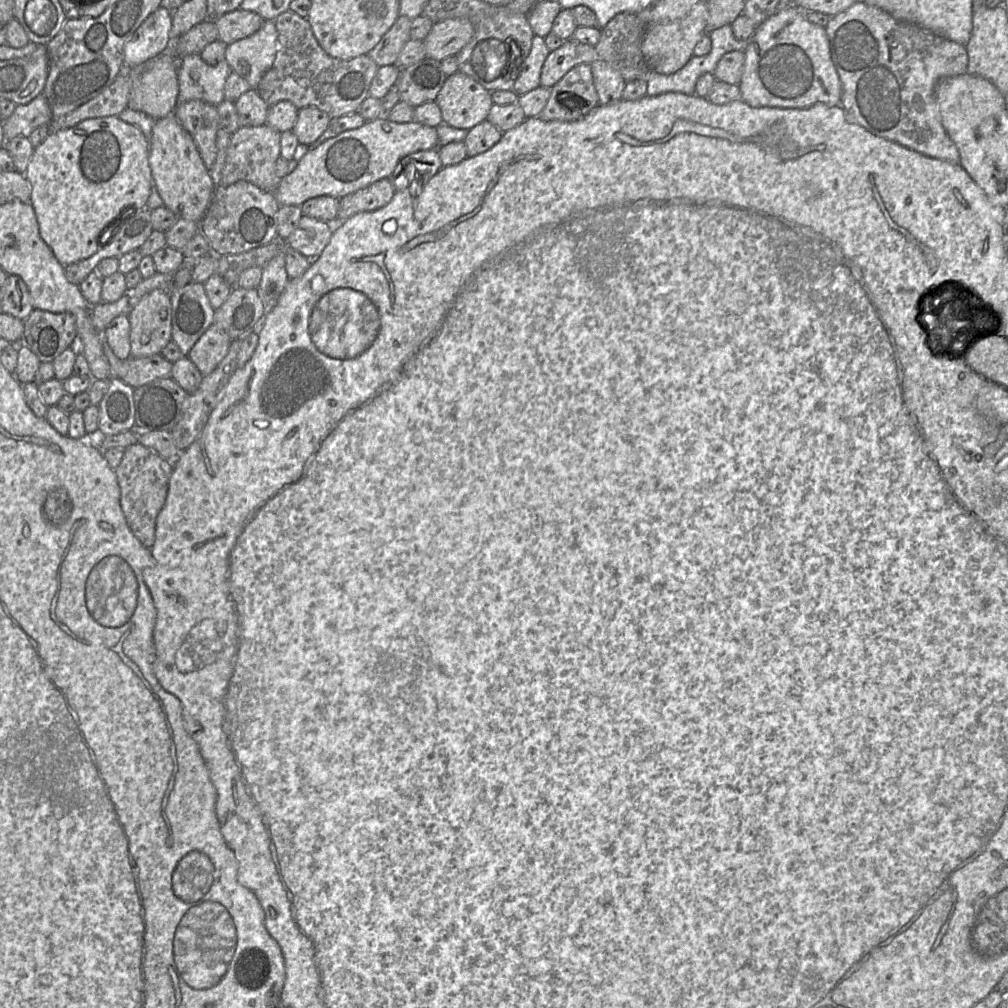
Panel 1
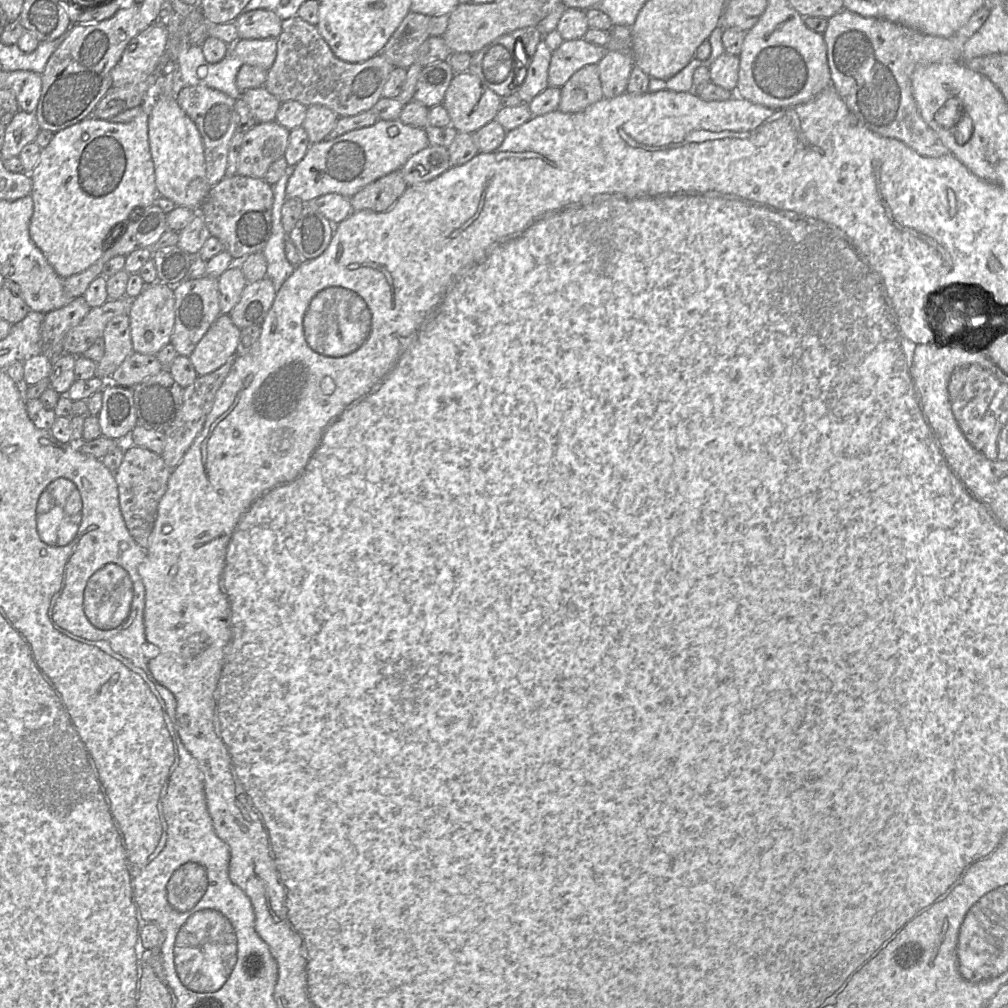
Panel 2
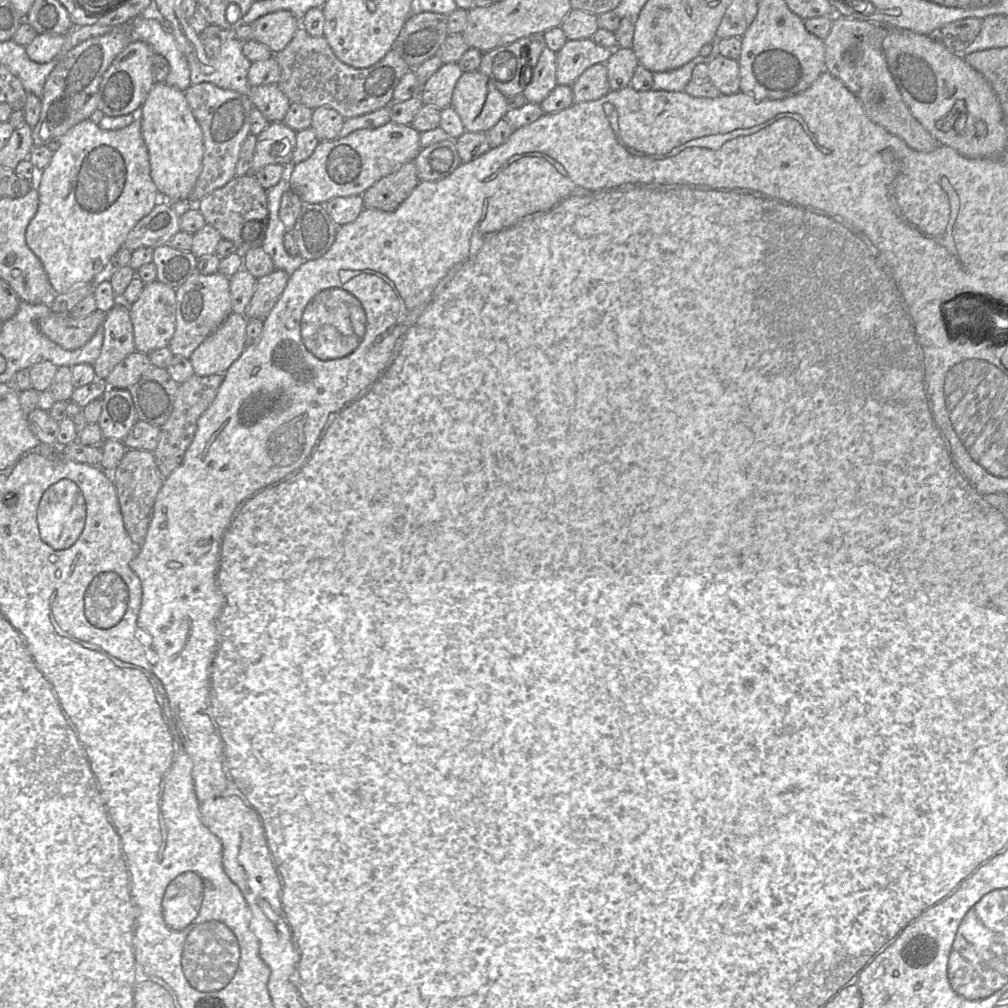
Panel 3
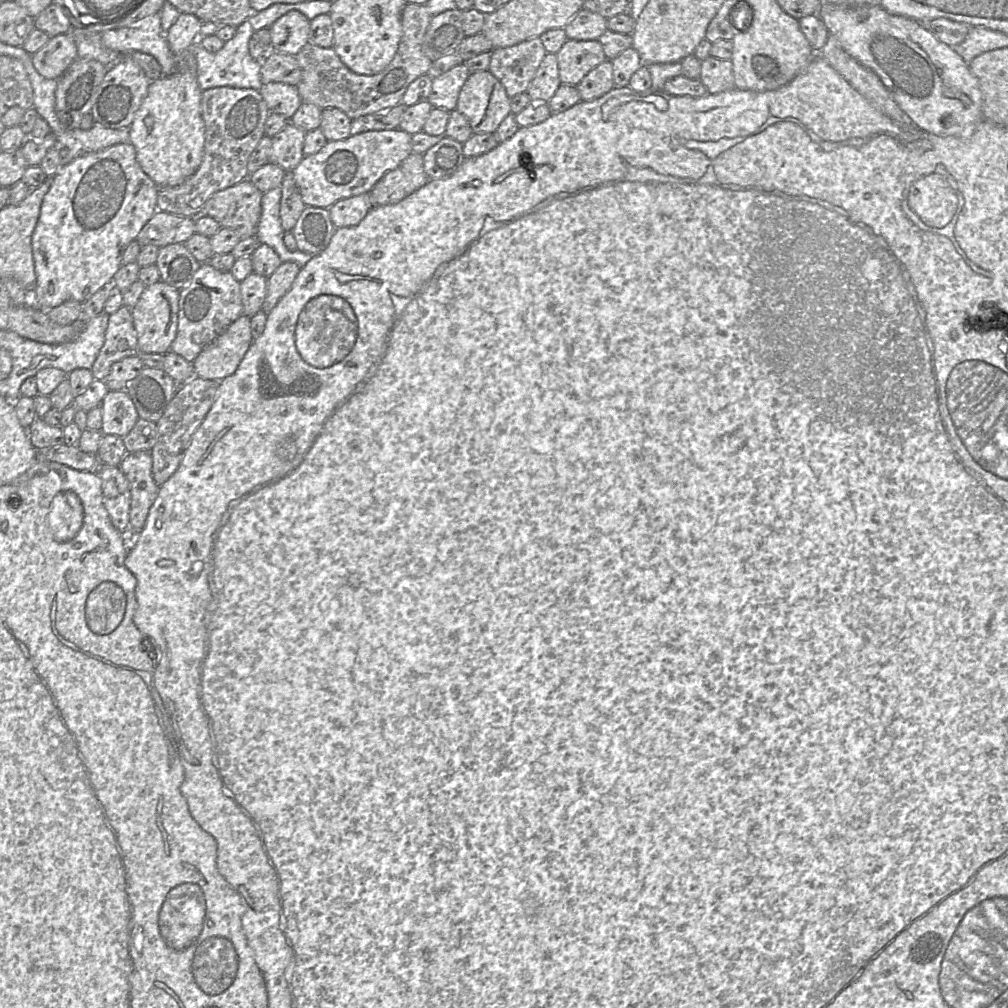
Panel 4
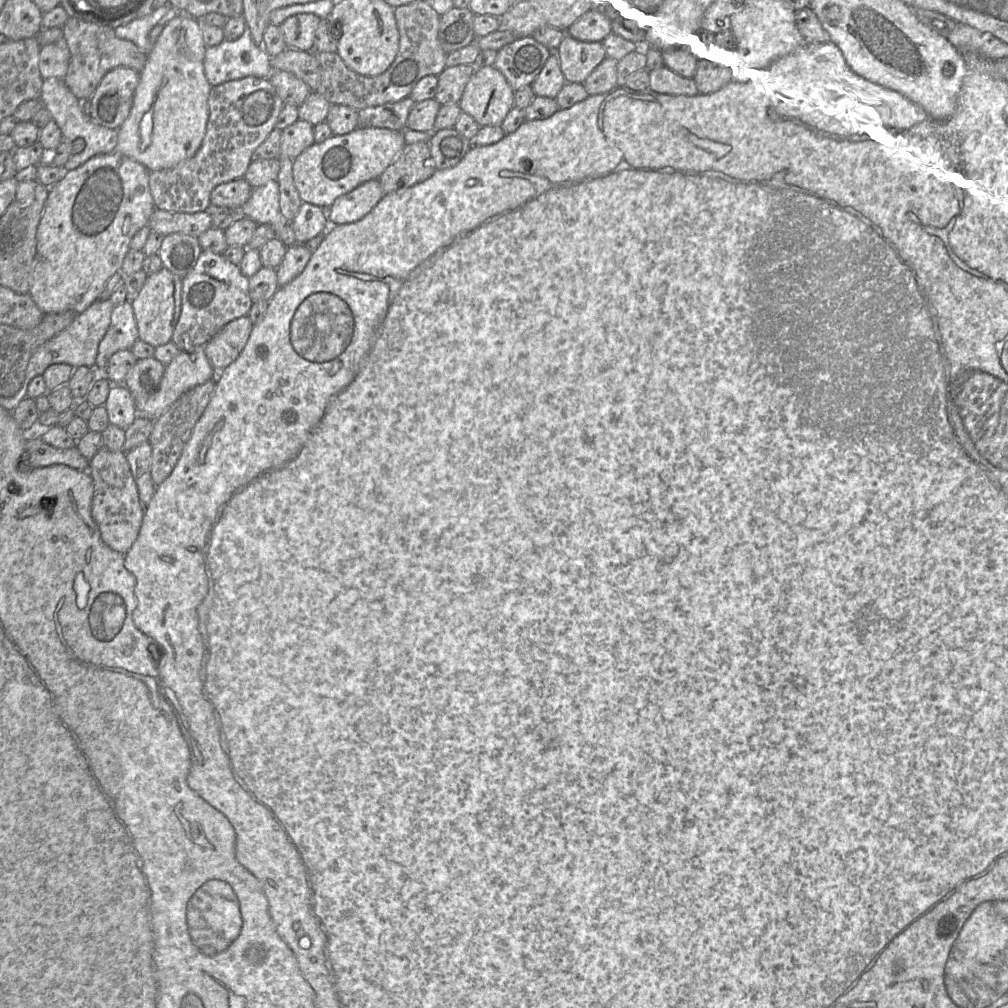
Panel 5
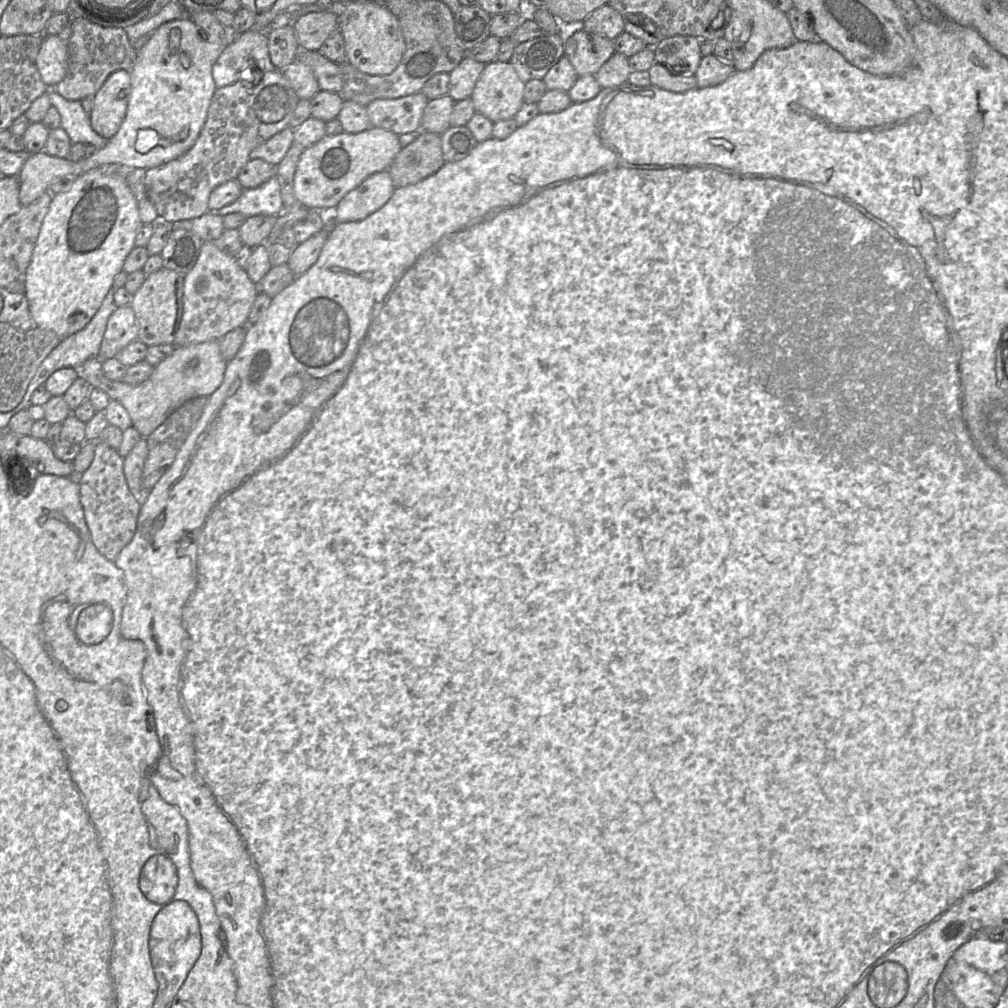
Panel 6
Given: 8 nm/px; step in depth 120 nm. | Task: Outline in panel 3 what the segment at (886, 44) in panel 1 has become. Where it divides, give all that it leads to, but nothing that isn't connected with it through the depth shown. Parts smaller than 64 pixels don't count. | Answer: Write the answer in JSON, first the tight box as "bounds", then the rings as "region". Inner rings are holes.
{"bounds":[823,17,940,152],"region":[[[832,17],[831,29],[823,40],[825,45],[825,69],[839,79],[860,101],[866,115],[884,130],[901,138],[912,149],[921,152],[934,151],[940,144],[913,117],[895,84],[882,51],[882,42],[891,28],[856,18]]]}

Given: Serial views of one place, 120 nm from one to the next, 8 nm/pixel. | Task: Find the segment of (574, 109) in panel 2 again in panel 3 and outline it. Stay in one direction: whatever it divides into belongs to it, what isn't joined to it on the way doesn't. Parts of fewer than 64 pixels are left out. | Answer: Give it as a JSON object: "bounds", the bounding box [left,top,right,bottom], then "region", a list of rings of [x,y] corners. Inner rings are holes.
{"bounds":[571,64,609,103],"region":[[[595,64],[586,69],[571,85],[574,103],[595,101],[609,91],[605,64]]]}

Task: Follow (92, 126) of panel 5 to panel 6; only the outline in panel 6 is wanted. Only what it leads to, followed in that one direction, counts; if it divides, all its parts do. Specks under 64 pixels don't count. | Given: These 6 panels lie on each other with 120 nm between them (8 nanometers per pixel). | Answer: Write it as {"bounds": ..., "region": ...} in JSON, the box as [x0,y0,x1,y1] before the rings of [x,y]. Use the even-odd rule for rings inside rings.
{"bounds":[48,88,108,151],"region":[[[48,88],[48,96],[61,117],[61,128],[68,134],[71,143],[91,143],[97,151],[102,149],[108,139],[98,135],[91,127],[88,115],[78,100],[67,100],[56,91]]]}

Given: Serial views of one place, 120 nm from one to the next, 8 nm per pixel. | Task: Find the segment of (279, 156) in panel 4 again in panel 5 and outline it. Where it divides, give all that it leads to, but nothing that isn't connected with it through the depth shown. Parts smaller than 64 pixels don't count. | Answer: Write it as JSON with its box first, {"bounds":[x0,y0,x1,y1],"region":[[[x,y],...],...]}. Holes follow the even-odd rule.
{"bounds":[280,119,314,159],"region":[[[298,119],[281,130],[280,157],[295,159],[314,143],[313,125]]]}

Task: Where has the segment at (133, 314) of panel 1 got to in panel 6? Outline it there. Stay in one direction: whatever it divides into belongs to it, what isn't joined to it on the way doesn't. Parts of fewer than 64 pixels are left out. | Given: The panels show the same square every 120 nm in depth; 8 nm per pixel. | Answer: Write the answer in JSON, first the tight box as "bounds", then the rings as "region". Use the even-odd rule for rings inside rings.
{"bounds":[131,267,184,347],"region":[[[162,267],[146,276],[141,287],[133,294],[131,307],[138,322],[138,338],[147,347],[172,344],[183,314],[184,276]]]}

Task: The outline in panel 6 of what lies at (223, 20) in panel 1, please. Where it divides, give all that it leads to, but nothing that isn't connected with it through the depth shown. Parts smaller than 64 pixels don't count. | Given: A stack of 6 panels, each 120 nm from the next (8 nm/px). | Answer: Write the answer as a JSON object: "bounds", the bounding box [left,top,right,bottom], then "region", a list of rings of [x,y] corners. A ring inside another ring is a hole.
{"bounds":[291,11,338,51],"region":[[[330,11],[309,12],[291,19],[301,50],[318,51],[331,33],[338,29],[338,17]]]}

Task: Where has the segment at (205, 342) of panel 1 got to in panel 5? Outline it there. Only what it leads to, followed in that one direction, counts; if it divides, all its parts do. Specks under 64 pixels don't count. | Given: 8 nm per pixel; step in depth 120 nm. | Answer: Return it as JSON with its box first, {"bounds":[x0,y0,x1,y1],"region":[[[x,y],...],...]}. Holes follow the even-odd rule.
{"bounds":[204,315,252,373],"region":[[[247,315],[239,317],[226,324],[204,345],[205,354],[217,373],[238,358],[249,339],[252,327]]]}

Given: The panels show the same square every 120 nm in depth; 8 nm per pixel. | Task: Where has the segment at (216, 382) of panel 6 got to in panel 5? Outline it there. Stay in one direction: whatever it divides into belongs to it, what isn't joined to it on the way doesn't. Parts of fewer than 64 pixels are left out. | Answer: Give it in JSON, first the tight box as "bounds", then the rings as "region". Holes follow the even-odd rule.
{"bounds":[136,347,216,421],"region":[[[204,347],[189,352],[180,351],[166,365],[157,391],[145,403],[136,404],[138,415],[154,421],[182,394],[216,376]]]}

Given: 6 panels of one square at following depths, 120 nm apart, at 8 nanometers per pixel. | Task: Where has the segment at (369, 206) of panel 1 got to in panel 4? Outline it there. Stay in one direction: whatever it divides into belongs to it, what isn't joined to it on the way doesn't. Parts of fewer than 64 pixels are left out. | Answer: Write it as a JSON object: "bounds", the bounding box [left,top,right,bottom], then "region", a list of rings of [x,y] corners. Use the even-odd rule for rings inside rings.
{"bounds":[369,151,430,206],"region":[[[412,151],[396,168],[385,173],[369,191],[373,206],[395,204],[425,185],[429,180],[430,178],[424,170],[423,154]]]}

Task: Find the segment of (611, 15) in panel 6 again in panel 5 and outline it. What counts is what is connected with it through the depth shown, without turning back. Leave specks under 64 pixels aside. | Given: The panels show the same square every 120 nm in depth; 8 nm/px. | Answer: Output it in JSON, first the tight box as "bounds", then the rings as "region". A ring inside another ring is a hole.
{"bounds":[566,10,612,42],"region":[[[590,10],[577,19],[566,32],[577,40],[602,42],[612,33],[612,20],[602,12]]]}

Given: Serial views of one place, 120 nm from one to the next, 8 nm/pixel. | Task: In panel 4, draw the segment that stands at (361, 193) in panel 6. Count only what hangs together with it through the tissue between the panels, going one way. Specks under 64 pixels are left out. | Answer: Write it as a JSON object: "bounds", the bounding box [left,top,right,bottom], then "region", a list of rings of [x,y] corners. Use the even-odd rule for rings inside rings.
{"bounds":[329,193,373,228],"region":[[[362,193],[336,201],[329,207],[331,221],[336,228],[357,225],[373,207],[370,193]]]}

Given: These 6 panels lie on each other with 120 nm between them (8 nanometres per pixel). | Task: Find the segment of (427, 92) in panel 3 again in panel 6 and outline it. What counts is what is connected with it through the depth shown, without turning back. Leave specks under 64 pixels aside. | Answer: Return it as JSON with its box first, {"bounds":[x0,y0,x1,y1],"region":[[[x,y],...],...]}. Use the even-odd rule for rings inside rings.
{"bounds":[448,57,486,102],"region":[[[464,57],[449,73],[450,87],[448,94],[455,102],[470,98],[475,84],[486,64]]]}

